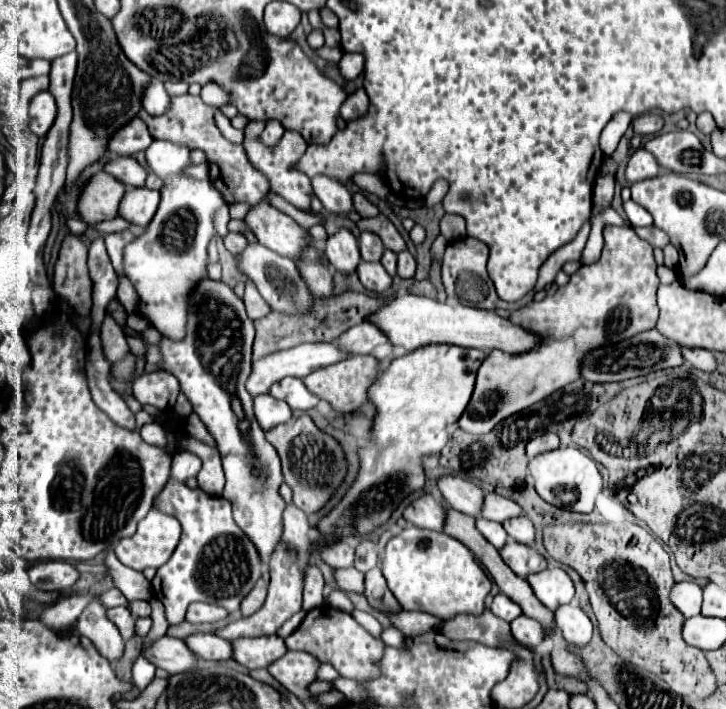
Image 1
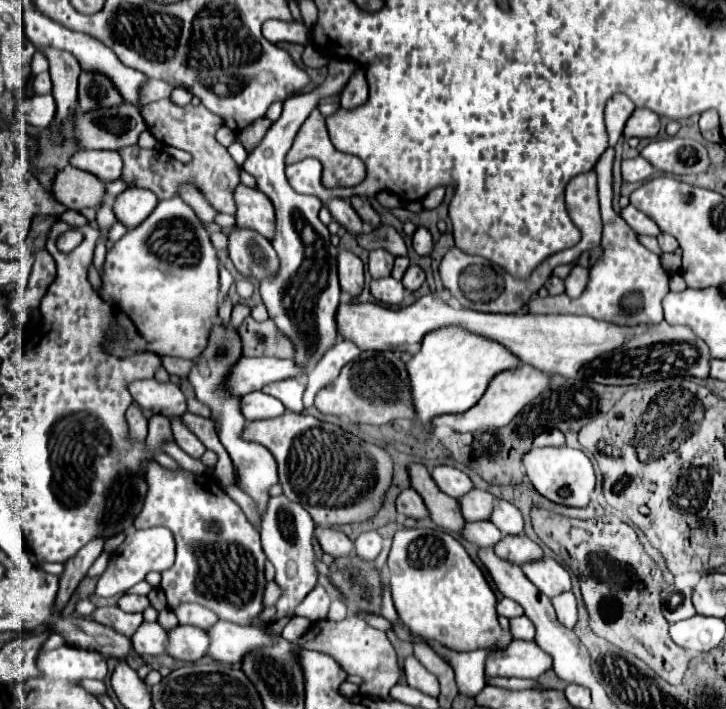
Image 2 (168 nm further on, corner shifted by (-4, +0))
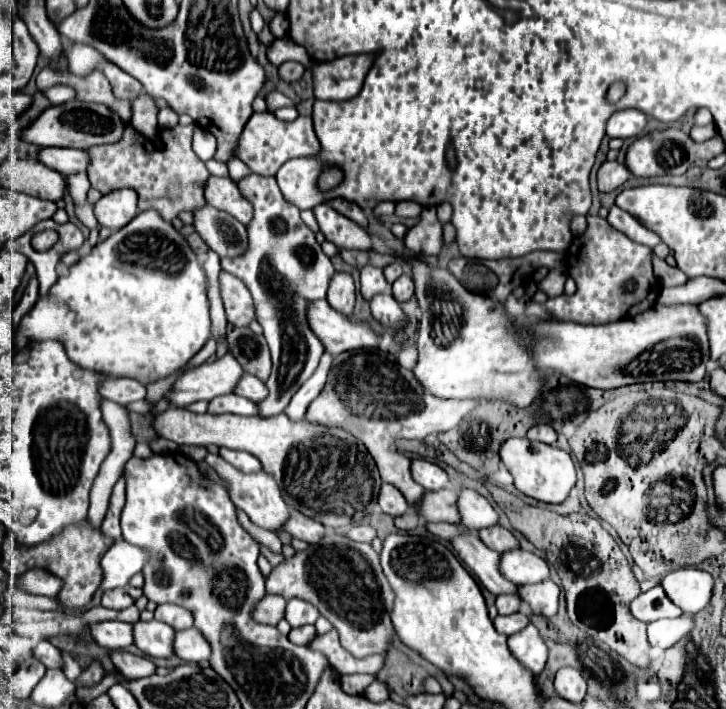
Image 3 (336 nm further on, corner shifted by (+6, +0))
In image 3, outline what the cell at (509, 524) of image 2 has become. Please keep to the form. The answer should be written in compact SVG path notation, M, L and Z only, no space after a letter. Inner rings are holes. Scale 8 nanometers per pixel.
M462 488L458 492L458 512L460 512L460 522L472 530L480 530L480 528L498 524L496 510L476 490Z

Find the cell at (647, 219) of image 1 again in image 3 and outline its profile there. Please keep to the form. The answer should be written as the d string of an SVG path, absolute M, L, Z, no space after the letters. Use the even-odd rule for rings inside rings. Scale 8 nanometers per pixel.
M612 206L610 208L610 214L606 218L610 222L612 228L620 230L622 234L626 234L630 240L638 242L638 244L644 244L648 248L654 248L656 244L660 244L662 240L658 238L658 234L654 234L652 230L648 230L646 226L642 226L634 216L630 216L628 212L620 210L618 206Z

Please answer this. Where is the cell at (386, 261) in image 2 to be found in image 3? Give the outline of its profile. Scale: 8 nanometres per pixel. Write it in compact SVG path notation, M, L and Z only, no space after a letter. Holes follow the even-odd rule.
M364 266L360 270L360 284L362 284L360 292L362 292L362 298L366 302L370 302L370 298L374 294L382 294L382 292L386 292L390 288L384 274L382 274L382 270L374 268L374 266Z

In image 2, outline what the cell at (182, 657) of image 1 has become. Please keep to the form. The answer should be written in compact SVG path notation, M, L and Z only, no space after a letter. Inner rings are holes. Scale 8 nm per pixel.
M142 622L132 636L132 646L140 656L164 656L168 654L168 632L158 622Z

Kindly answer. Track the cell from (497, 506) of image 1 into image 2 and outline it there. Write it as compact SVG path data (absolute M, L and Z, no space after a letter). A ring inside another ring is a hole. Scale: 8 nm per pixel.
M478 488L470 490L464 498L460 498L464 520L466 522L476 522L476 520L484 520L484 518L490 520L492 506L496 502L498 502L498 498L490 492L484 492L484 490L478 490Z

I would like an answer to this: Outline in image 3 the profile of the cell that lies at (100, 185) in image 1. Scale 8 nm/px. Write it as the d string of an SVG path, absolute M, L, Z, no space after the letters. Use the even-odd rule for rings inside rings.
M16 160L10 170L2 172L4 186L14 192L24 192L42 200L58 202L66 190L66 180L56 170L38 160Z

